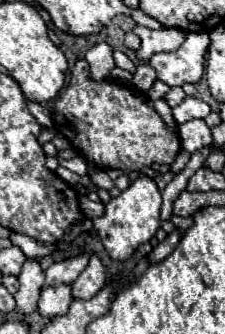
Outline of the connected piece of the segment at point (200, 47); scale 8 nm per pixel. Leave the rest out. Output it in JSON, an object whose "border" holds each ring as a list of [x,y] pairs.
{"border":[[[189,33],[177,51],[155,53],[149,65],[157,71],[157,79],[169,87],[183,83],[197,83],[203,77],[203,59],[209,47],[207,33]]]}

